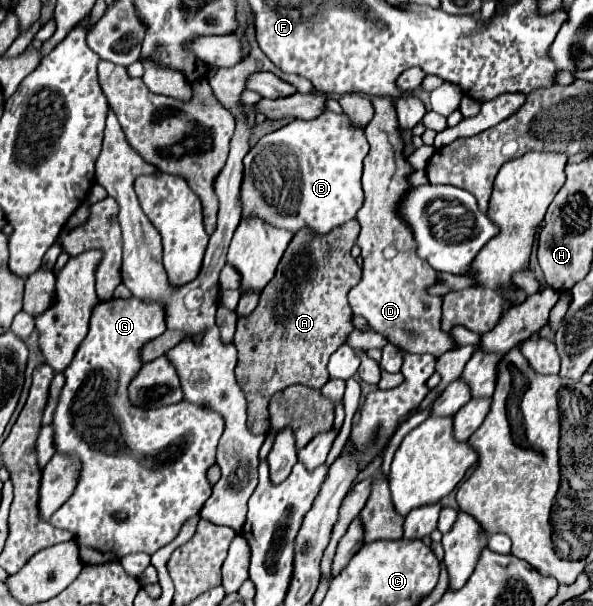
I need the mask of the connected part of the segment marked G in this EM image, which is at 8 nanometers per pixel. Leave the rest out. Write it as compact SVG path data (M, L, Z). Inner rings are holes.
M137 298L99 302L91 312L85 340L77 348L71 364L63 370L65 386L61 388L51 422L55 430L53 446L55 454L77 456L81 470L75 492L51 516L49 524L73 532L83 564L105 564L137 552L155 554L159 548L177 538L181 526L191 516L199 516L207 496L211 494L211 484L207 482L205 472L211 464L215 464L215 448L223 432L223 418L217 412L191 402L143 410L135 408L127 400L127 382L137 374L137 368L141 368L141 346L163 332L165 320L159 304L147 304ZM119 512L125 514L123 520L115 516Z

